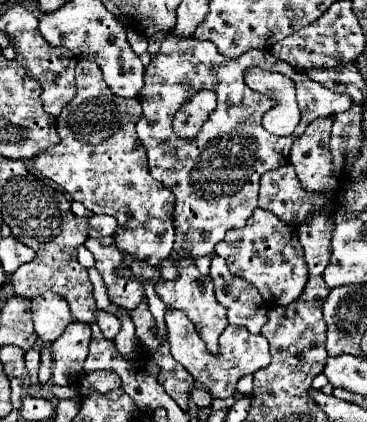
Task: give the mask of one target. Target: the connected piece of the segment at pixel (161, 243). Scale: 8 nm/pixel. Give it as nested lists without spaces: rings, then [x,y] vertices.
[[[81,59],[77,61],[77,95],[57,117],[57,135],[61,137],[61,141],[57,145],[39,151],[33,157],[33,163],[41,175],[61,185],[75,201],[81,201],[89,211],[105,213],[117,219],[119,225],[115,229],[113,239],[121,253],[129,253],[137,261],[145,261],[147,265],[157,267],[159,261],[171,255],[175,241],[175,227],[173,227],[175,195],[163,183],[155,181],[147,169],[147,155],[135,131],[139,119],[141,119],[139,99],[115,97],[105,85],[99,65]]]

